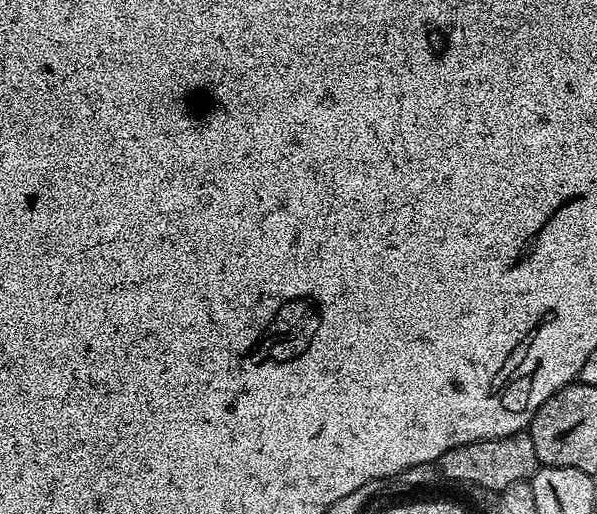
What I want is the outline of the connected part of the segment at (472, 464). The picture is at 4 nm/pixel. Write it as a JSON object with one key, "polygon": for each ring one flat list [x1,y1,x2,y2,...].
{"polygon":[[526,431,452,447,452,451,445,453,440,462,442,473,448,480,479,485,482,489,494,489,490,491,501,491,512,487,512,483,529,481,539,467,536,447,532,447,532,439]]}

